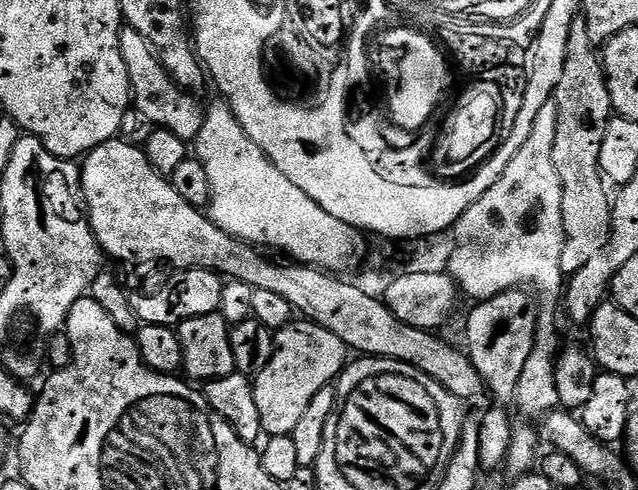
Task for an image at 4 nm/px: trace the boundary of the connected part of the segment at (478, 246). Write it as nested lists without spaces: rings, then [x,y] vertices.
[[[552,98],[540,108],[530,136],[507,166],[507,171],[503,172],[494,187],[485,192],[457,221],[454,226],[456,245],[446,271],[457,283],[458,289],[475,302],[494,299],[509,290],[530,288],[529,286],[535,290],[538,307],[535,344],[523,366],[514,394],[520,412],[534,420],[560,407],[559,392],[555,384],[556,363],[561,351],[557,332],[557,310],[559,314],[564,297],[565,275],[562,272],[562,260],[566,232],[563,230],[562,182],[552,159],[557,123],[558,104],[556,99]]]

